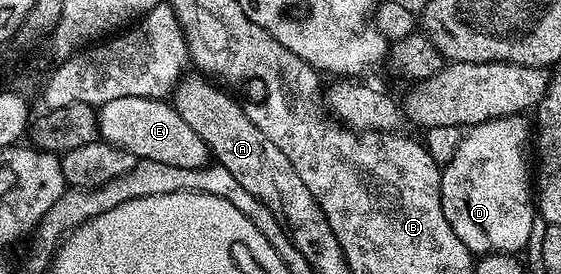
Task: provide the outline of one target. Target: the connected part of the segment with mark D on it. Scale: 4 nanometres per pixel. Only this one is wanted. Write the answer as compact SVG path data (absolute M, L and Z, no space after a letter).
M525 114L509 115L499 119L489 119L469 128L456 149L456 157L441 168L442 208L452 233L460 237L471 255L514 255L530 239L536 223L536 199L532 194L532 167L526 164L525 143L532 139L532 127L526 124Z

